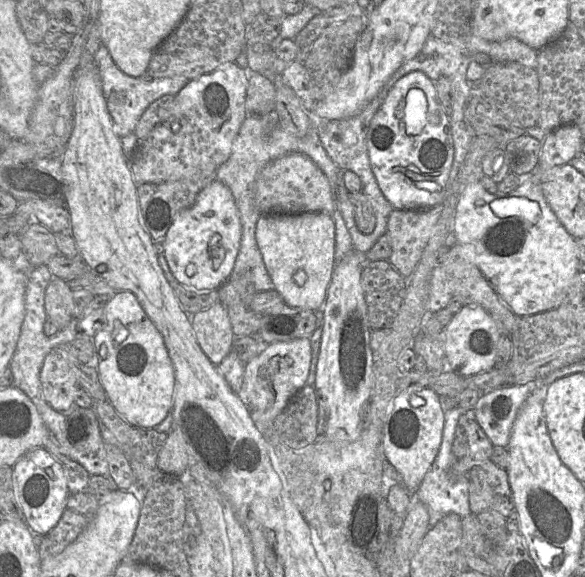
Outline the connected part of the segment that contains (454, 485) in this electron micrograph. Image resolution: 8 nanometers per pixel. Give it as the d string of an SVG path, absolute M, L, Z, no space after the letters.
M455 407L445 411L442 442L438 454L422 480L415 498L424 503L429 512L429 528L435 526L440 520L449 514L456 514L461 518L473 515L469 505L469 480L468 476L453 476L451 467L457 458L452 453L452 443L458 419L464 414L464 409Z

